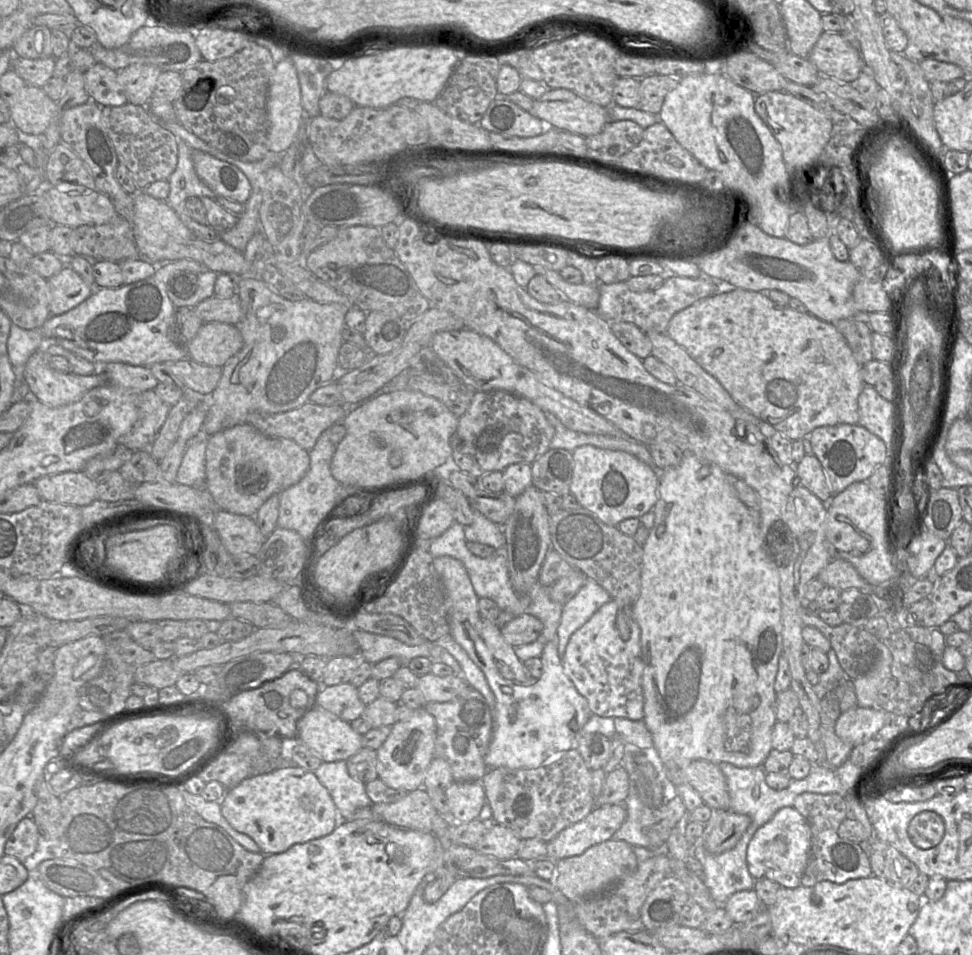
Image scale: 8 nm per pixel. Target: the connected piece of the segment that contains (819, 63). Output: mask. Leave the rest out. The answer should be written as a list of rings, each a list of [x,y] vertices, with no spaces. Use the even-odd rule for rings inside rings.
[[[824,31],[812,48],[808,60],[825,75],[854,84],[865,66],[859,49],[839,32]]]

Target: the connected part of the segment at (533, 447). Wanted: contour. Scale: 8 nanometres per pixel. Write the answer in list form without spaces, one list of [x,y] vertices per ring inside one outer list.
[[[476,391],[468,409],[459,417],[455,432],[450,438],[453,463],[458,470],[475,477],[491,471],[504,471],[514,463],[531,464],[548,451],[555,433],[544,411],[529,400],[506,391]]]

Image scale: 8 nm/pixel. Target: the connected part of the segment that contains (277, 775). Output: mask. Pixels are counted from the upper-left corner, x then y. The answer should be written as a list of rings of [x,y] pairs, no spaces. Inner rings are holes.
[[[294,764],[245,779],[227,790],[220,804],[229,824],[251,837],[264,855],[283,853],[295,844],[327,836],[340,822],[327,789],[313,772]]]

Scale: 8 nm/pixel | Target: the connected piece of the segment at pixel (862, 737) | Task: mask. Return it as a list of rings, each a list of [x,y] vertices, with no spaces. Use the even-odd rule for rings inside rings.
[[[855,707],[842,713],[836,721],[835,733],[846,743],[859,745],[874,738],[885,724],[888,709]]]

